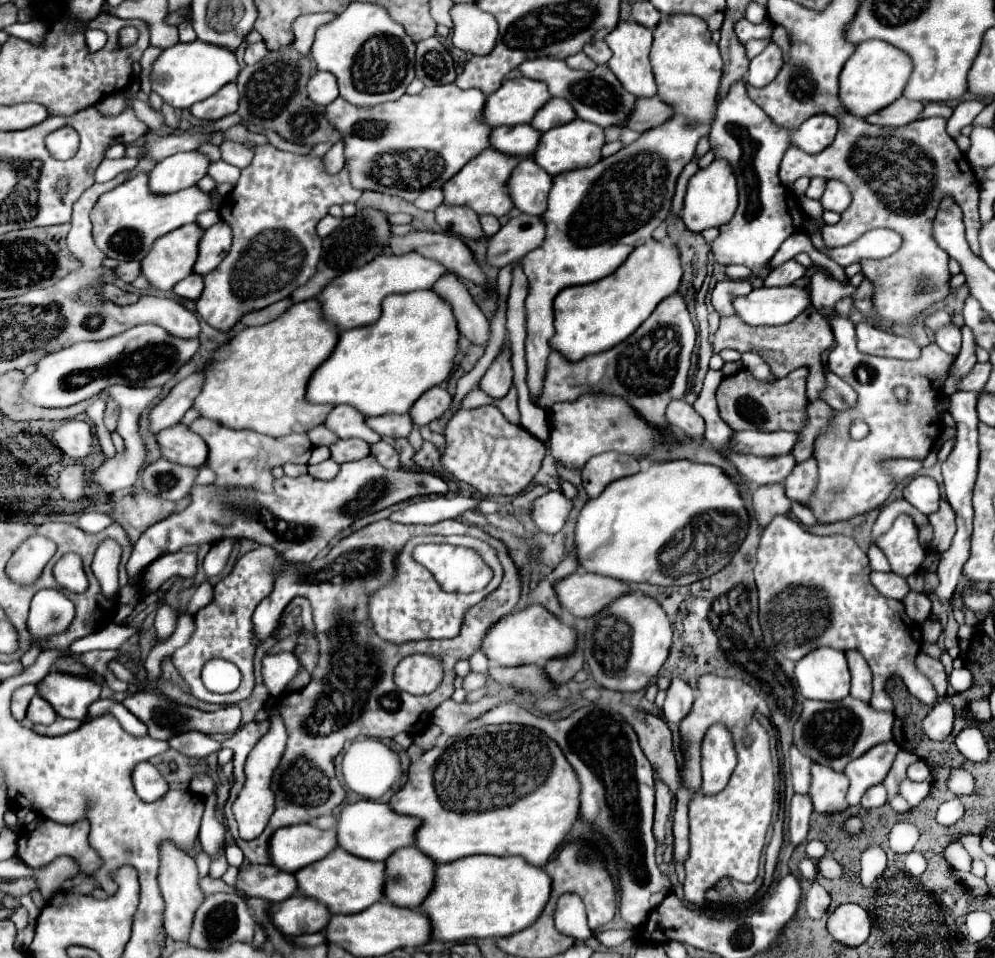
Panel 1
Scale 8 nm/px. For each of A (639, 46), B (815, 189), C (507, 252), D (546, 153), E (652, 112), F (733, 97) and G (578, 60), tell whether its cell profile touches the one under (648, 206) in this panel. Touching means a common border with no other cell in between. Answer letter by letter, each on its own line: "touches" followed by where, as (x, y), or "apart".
A: touches (650, 62)
B: apart
C: touches (543, 239)
D: touches (578, 168)
E: touches (666, 120)
F: touches (713, 118)
G: apart

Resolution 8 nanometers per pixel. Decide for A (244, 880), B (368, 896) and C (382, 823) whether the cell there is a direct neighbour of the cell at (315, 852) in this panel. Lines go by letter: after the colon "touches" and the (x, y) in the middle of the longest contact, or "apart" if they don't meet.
A: touches (283, 870)
B: touches (317, 861)
C: touches (336, 837)

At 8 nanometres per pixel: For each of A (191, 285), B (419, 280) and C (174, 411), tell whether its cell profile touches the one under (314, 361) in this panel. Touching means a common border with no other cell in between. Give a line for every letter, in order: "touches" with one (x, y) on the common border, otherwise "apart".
A: apart
B: touches (325, 317)
C: touches (202, 387)

